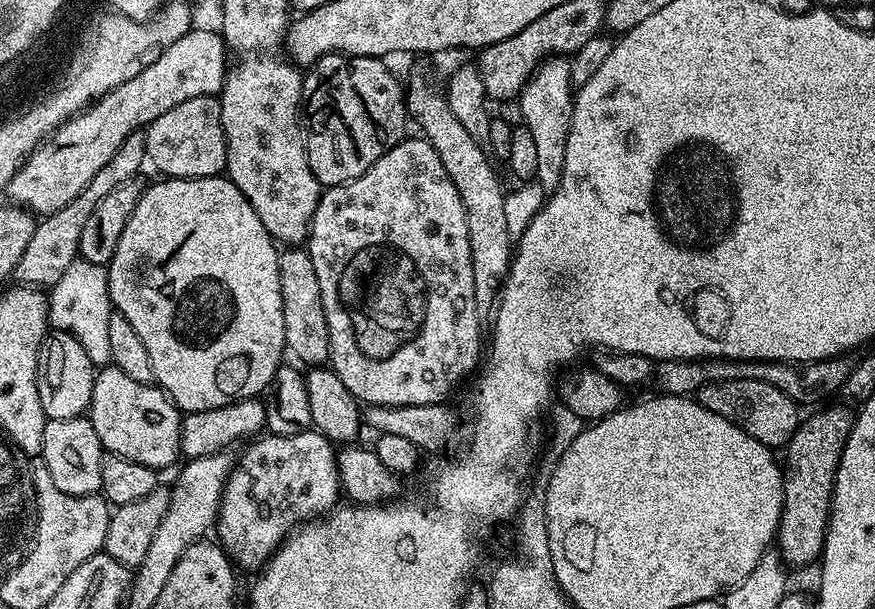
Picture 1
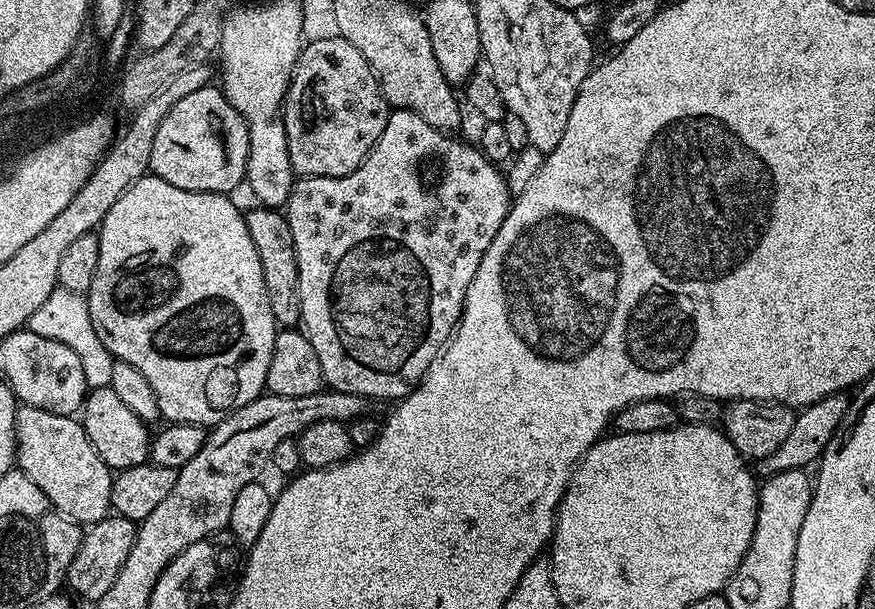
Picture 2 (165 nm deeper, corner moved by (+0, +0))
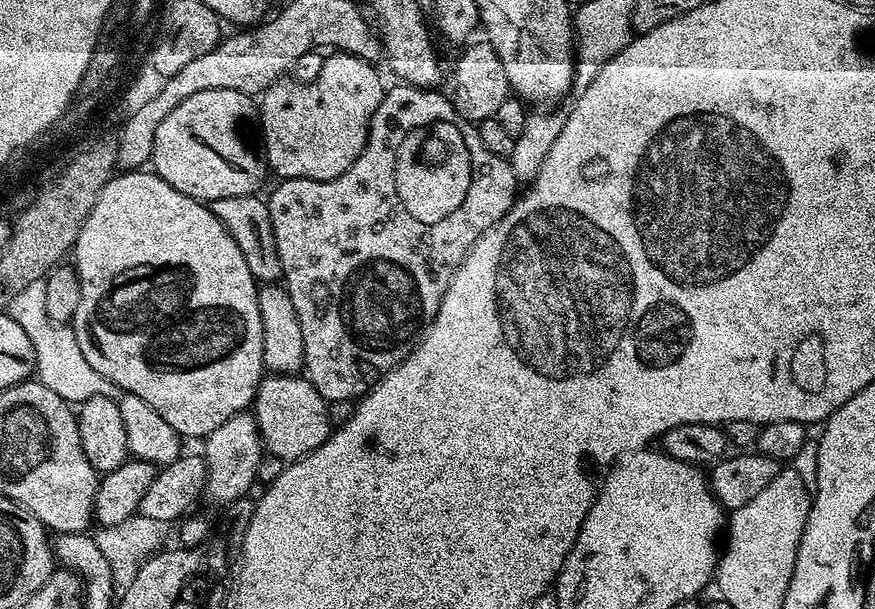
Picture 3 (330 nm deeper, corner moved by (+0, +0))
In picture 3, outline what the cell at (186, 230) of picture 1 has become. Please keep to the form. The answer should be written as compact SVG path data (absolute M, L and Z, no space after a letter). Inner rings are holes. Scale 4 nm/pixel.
M124 170L113 175L101 190L94 202L93 209L84 220L74 247L74 267L80 279L82 299L78 302L78 310L70 321L74 338L86 357L86 362L102 374L102 378L110 378L119 386L121 393L129 392L143 398L149 406L154 406L170 426L182 438L197 436L203 438L218 430L226 418L236 416L245 411L255 401L256 391L265 375L264 359L262 358L262 318L258 314L258 281L250 274L250 266L246 266L246 258L242 258L242 250L238 250L238 242L230 238L226 226L218 222L207 203L190 198L174 186L167 184L151 170Z

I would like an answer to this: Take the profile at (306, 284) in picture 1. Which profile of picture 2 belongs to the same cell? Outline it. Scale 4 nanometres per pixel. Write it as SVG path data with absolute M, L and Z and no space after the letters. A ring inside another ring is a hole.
M255 207L247 209L244 221L250 230L250 238L254 238L254 246L262 262L262 276L266 282L266 294L270 298L270 310L274 314L277 325L296 328L300 324L302 298L298 286L296 247L290 234L288 217L283 211L274 208Z

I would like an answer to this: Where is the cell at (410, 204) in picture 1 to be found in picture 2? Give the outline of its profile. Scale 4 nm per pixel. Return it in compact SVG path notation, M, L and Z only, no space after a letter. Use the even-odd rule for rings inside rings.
M398 108L389 111L382 138L378 138L358 170L345 176L305 176L292 185L286 215L298 262L298 286L302 298L300 324L310 346L314 346L314 354L318 354L318 362L322 362L324 383L331 391L358 394L369 401L403 400L412 393L428 367L444 351L448 341L452 339L456 325L460 323L466 290L478 270L478 262L482 262L482 254L486 254L486 250L494 242L514 196L508 191L505 173L487 160L475 143L467 144L466 141L455 140L452 136L455 135L449 134L443 128L430 126L426 118L418 118L418 114Z

